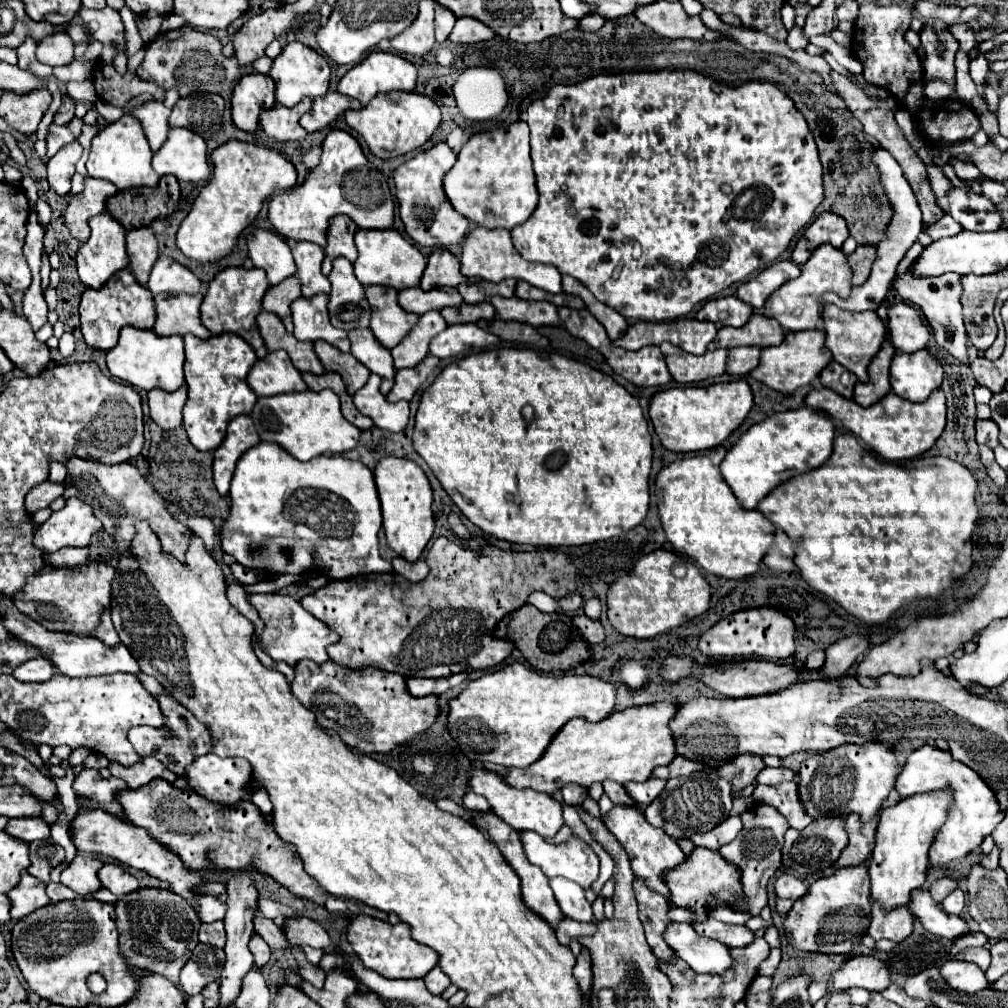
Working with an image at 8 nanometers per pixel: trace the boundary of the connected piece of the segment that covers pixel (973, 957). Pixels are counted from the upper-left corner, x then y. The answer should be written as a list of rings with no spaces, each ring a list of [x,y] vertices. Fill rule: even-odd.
[[[967,947],[967,949],[959,951],[955,955],[955,959],[959,959],[959,961],[971,961],[981,971],[987,971],[989,969],[989,963],[991,963],[991,953],[989,953],[987,947]]]

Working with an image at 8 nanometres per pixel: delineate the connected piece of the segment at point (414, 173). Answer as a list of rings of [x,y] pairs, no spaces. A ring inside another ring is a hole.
[[[437,143],[393,171],[399,215],[405,225],[405,233],[423,247],[449,247],[465,239],[469,221],[461,213],[455,213],[453,205],[447,201],[447,195],[443,191],[443,177],[455,161],[457,155],[453,153],[453,149],[447,143]]]

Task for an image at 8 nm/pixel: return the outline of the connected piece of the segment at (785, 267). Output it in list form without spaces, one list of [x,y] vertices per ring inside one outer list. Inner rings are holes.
[[[779,261],[779,263],[763,269],[753,279],[741,283],[737,289],[737,297],[741,301],[745,301],[747,305],[751,305],[753,309],[761,309],[763,303],[767,301],[767,297],[775,289],[779,289],[785,281],[799,277],[799,273],[801,271],[793,261]]]

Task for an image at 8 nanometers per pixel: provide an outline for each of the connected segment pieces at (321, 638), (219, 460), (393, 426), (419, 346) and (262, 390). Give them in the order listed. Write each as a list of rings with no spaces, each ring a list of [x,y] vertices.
[[[269,593],[269,595],[247,595],[247,601],[257,609],[259,617],[265,621],[263,633],[257,637],[261,649],[265,649],[267,655],[271,655],[277,661],[285,661],[287,665],[295,667],[301,659],[311,661],[327,661],[327,645],[337,643],[339,635],[331,631],[323,621],[307,613],[299,601],[295,601],[289,595]]]
[[[239,415],[229,423],[227,437],[215,449],[215,461],[213,461],[213,479],[215,479],[215,487],[221,495],[229,493],[229,485],[231,485],[231,477],[235,471],[237,459],[247,449],[257,445],[259,441],[261,439],[259,439],[249,415]]]
[[[371,375],[369,381],[353,395],[353,401],[357,409],[363,415],[371,417],[379,429],[387,429],[393,433],[403,431],[409,421],[409,403],[407,401],[389,403],[385,395],[381,395],[379,383],[381,379],[377,375]]]
[[[431,311],[419,317],[417,325],[405,335],[405,339],[391,349],[395,359],[395,369],[415,367],[429,355],[429,341],[447,327],[439,311]]]
[[[271,351],[267,353],[267,357],[255,361],[247,375],[247,383],[257,397],[271,397],[307,389],[301,373],[293,367],[285,351]]]

